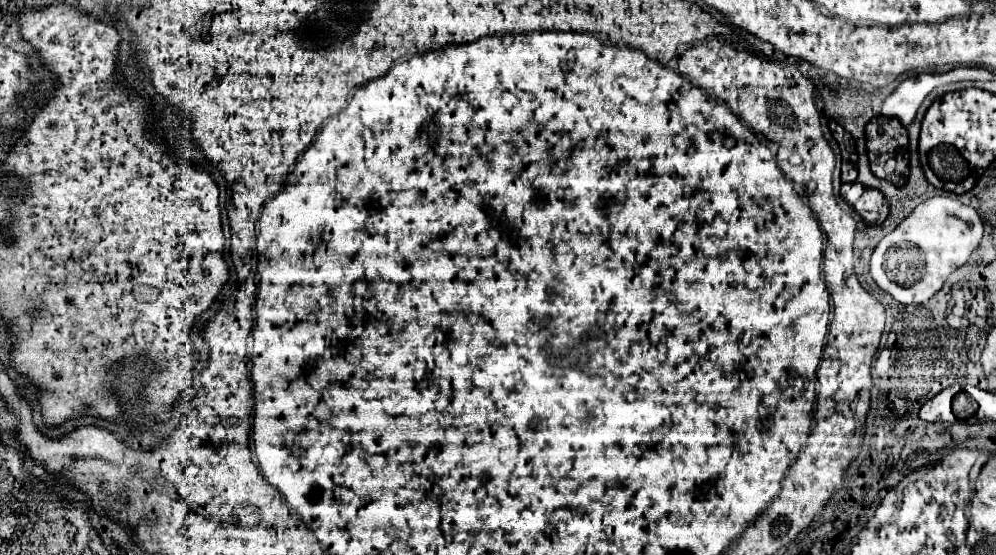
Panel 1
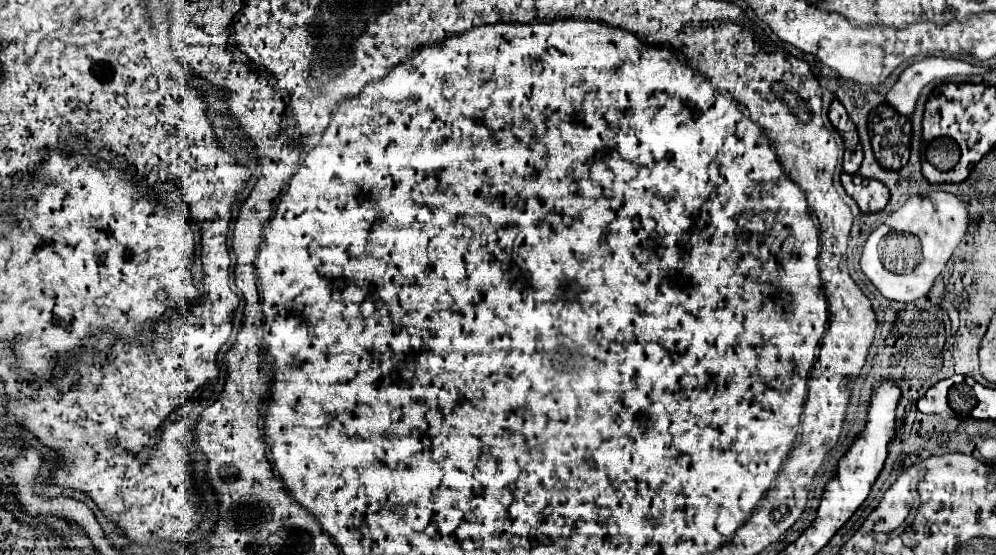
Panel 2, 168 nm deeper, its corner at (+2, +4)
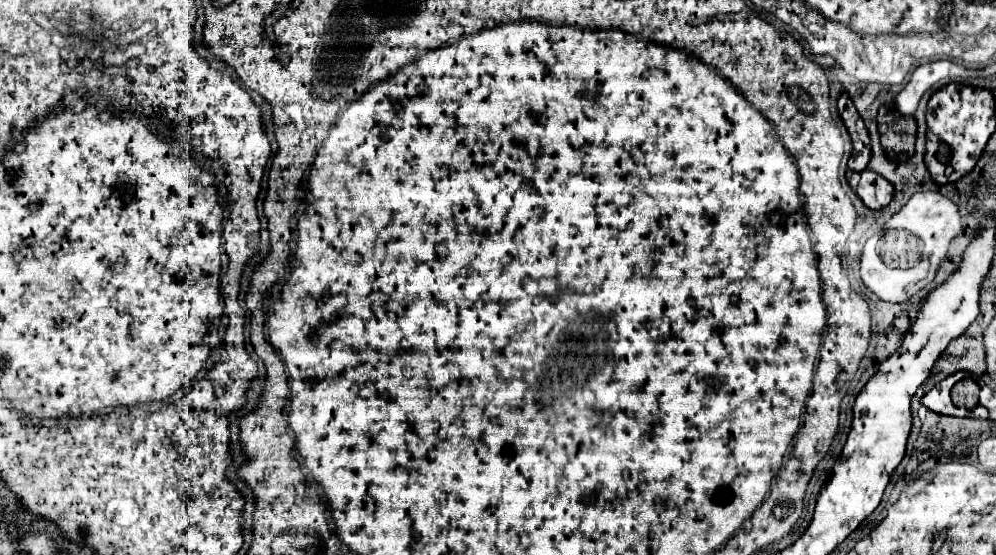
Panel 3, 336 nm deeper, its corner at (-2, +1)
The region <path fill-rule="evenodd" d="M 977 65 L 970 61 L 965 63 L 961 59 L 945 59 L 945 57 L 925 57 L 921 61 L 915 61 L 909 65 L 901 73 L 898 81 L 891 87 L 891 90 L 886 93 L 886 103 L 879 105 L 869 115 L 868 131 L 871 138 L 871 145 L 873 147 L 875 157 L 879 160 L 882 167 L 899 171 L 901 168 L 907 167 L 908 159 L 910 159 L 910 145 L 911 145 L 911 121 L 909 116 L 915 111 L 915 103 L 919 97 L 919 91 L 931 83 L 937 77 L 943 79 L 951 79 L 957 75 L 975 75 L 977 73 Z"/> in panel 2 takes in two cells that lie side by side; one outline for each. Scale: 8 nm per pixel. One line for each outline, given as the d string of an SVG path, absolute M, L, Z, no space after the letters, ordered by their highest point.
M925 57L915 61L901 73L898 81L886 93L887 104L901 115L910 116L915 111L915 103L919 91L937 77L951 79L957 75L975 75L977 65L970 61L965 63L961 59L945 59L945 57Z
M883 103L869 115L868 131L875 157L882 167L899 171L910 159L911 121Z

